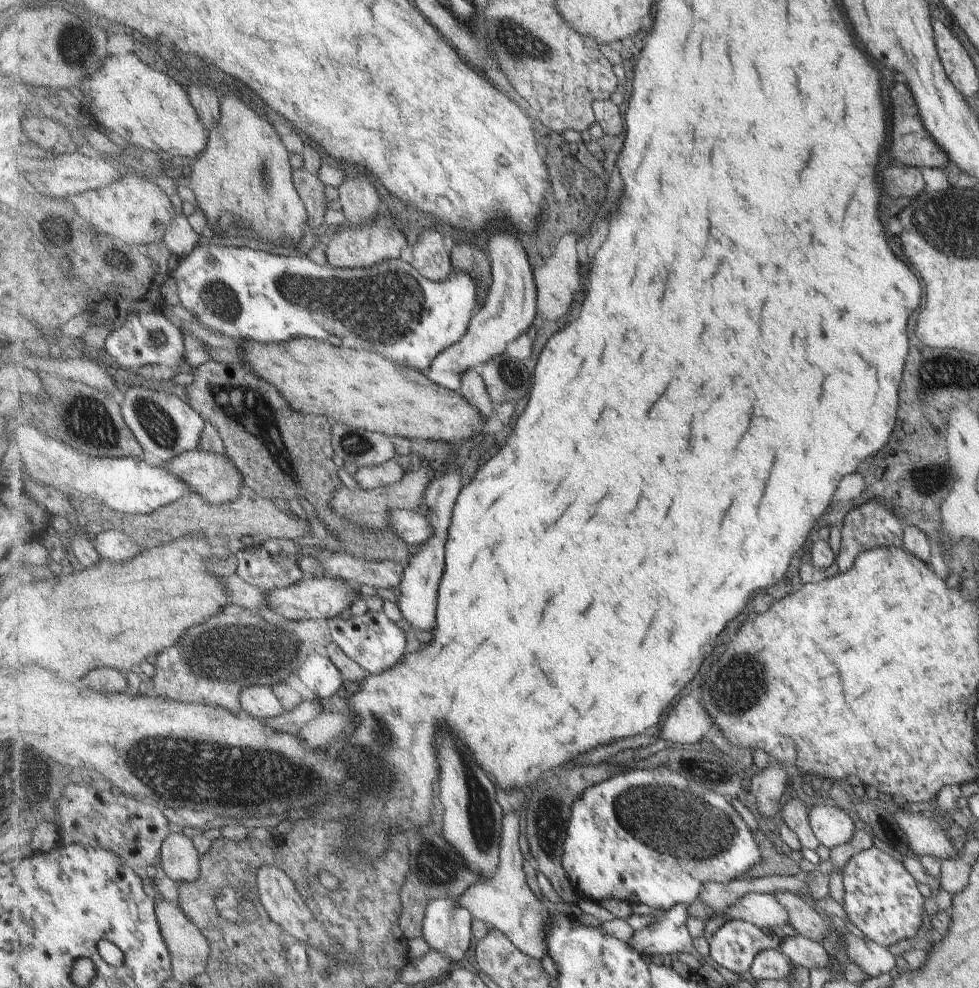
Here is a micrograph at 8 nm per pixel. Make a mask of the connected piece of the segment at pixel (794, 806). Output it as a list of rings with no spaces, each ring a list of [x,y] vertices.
[[[797,798],[789,800],[782,811],[784,817],[782,823],[786,823],[788,828],[796,833],[803,849],[810,849],[814,852],[818,848],[819,842],[809,825],[807,817],[809,812],[810,809],[805,808]]]

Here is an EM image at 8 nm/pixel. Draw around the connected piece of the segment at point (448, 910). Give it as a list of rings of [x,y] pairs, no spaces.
[[[450,897],[430,903],[423,931],[430,948],[447,954],[461,966],[472,948],[472,922],[474,915],[461,903],[461,898]]]

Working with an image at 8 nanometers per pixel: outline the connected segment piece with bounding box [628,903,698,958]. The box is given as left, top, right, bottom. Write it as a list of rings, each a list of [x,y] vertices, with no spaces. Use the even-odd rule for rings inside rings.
[[[678,903],[669,912],[658,915],[658,921],[646,929],[637,930],[633,939],[628,942],[649,958],[655,954],[687,952],[697,956],[693,939],[687,929],[690,905]]]

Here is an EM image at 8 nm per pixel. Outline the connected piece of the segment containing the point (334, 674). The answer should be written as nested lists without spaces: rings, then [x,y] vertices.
[[[310,652],[298,675],[302,682],[322,699],[334,696],[344,686],[342,670],[326,653]]]

